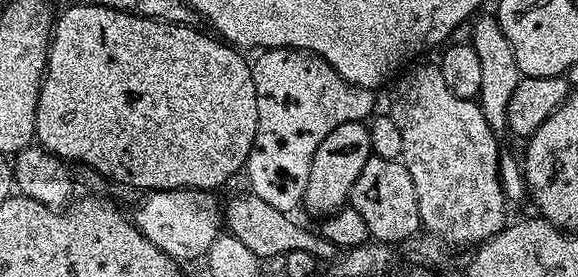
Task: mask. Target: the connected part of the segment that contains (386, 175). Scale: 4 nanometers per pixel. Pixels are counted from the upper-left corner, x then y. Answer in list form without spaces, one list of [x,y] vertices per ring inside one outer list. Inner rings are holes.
[[[372,154],[353,186],[349,204],[365,218],[367,235],[372,241],[399,246],[402,240],[420,231],[417,190],[413,190],[413,178],[409,178],[409,170],[402,159],[390,160]]]

